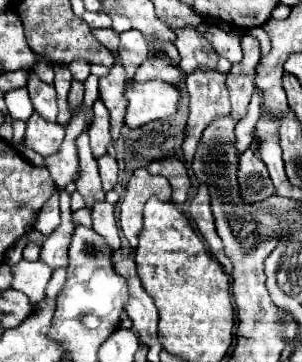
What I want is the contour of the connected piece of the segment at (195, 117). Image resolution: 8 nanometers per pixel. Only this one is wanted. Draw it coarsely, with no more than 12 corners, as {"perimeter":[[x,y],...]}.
{"perimeter":[[225,73],[187,75],[189,121],[183,155],[191,163],[203,129],[227,115]]}

